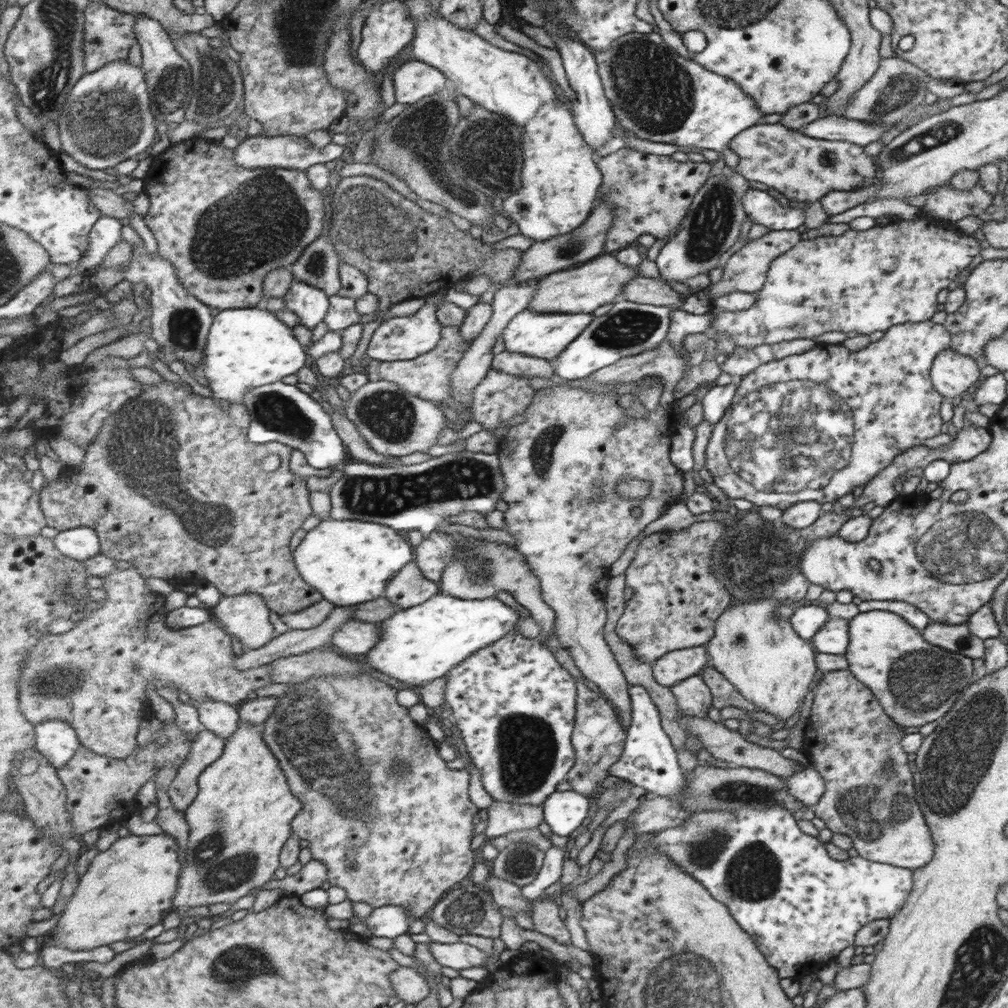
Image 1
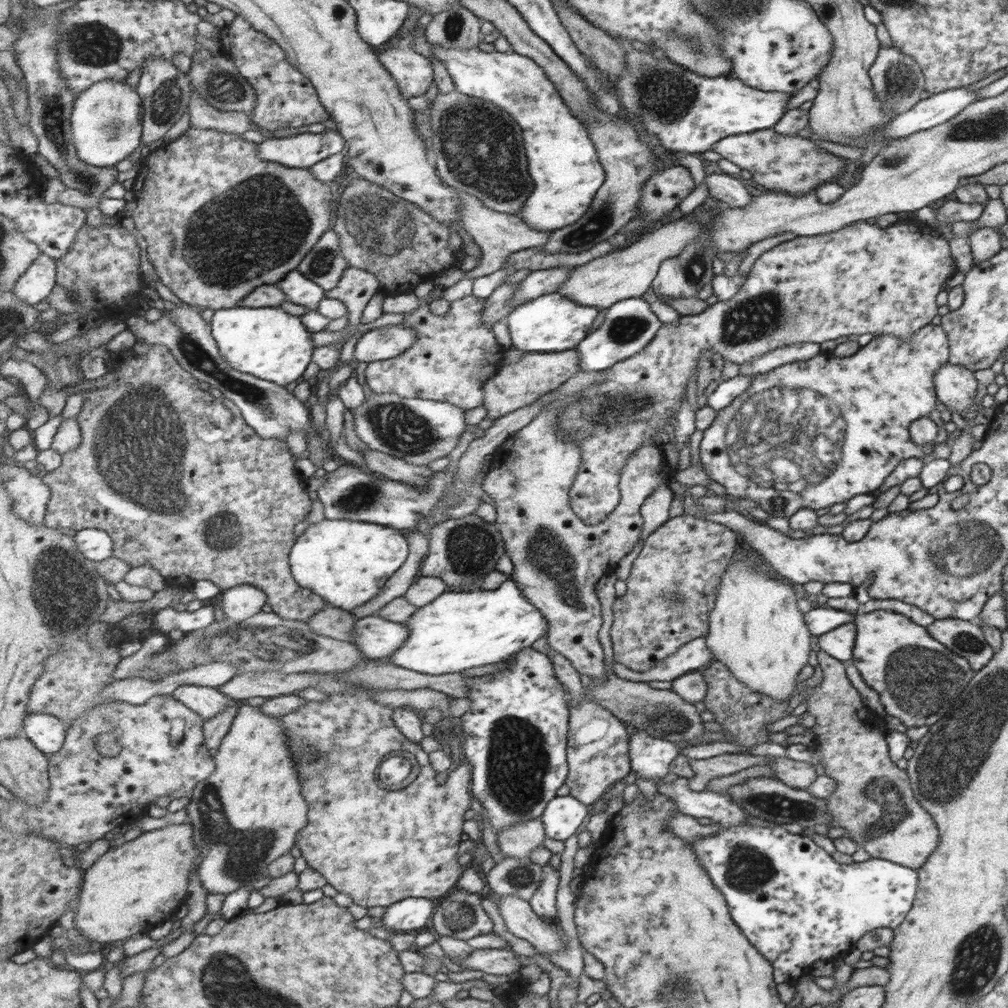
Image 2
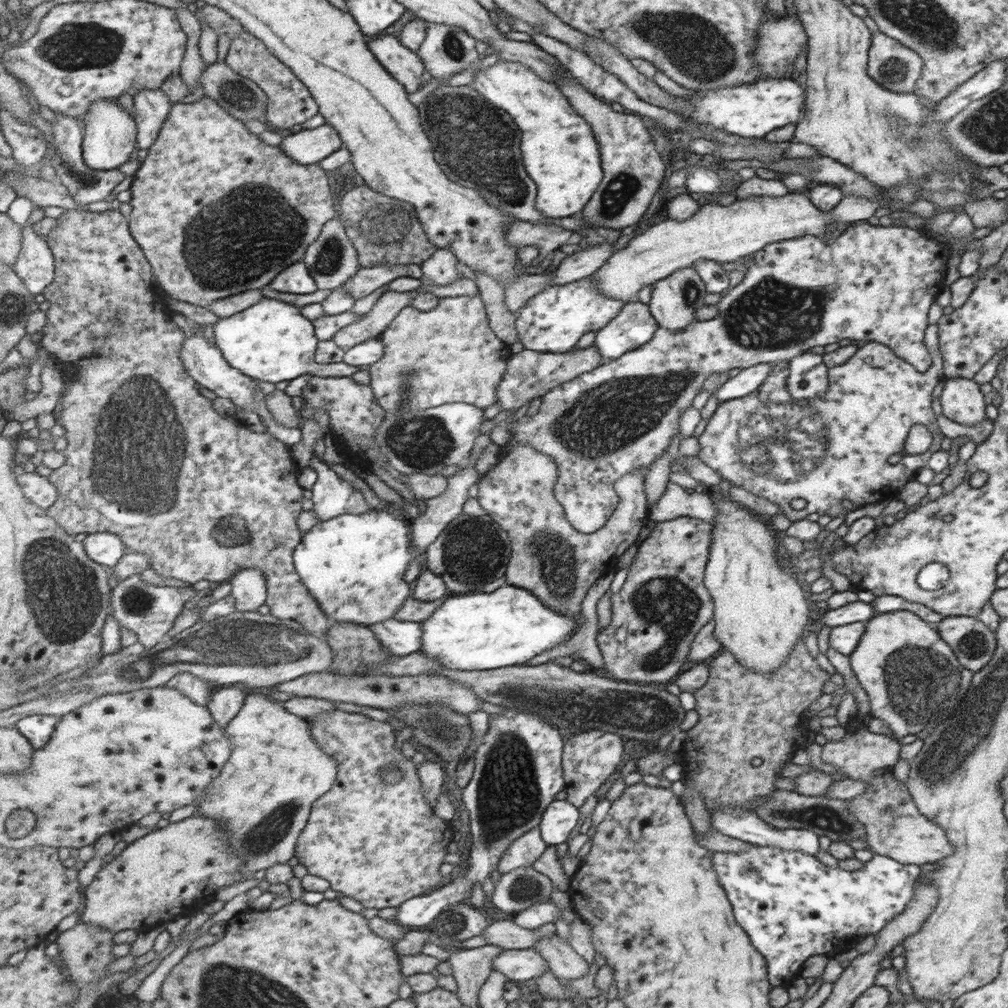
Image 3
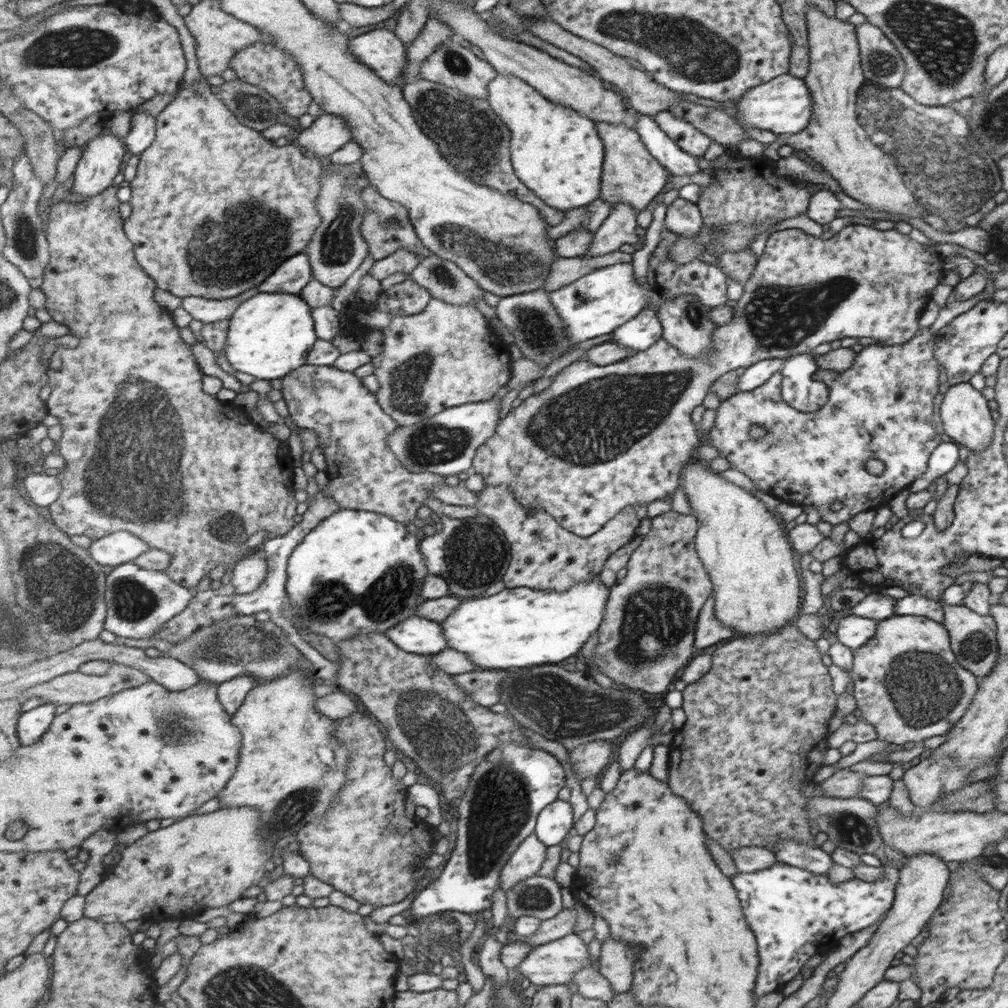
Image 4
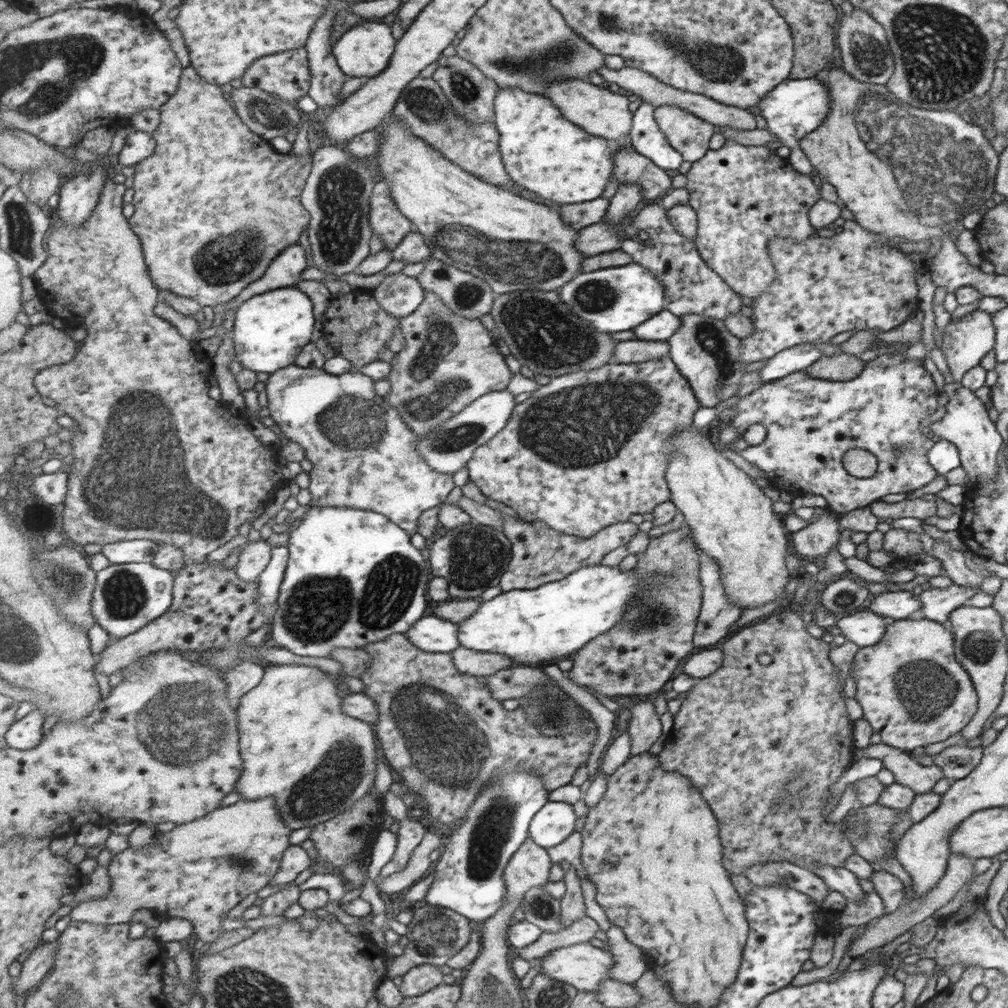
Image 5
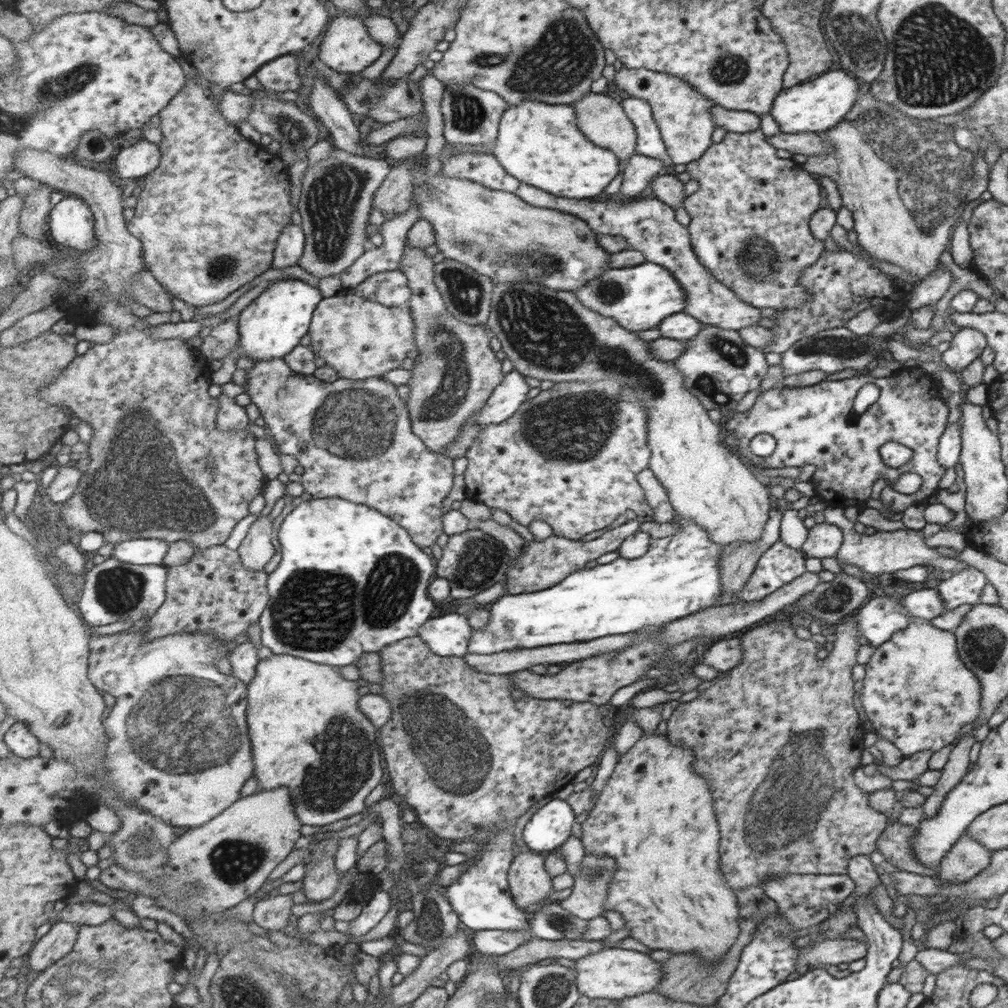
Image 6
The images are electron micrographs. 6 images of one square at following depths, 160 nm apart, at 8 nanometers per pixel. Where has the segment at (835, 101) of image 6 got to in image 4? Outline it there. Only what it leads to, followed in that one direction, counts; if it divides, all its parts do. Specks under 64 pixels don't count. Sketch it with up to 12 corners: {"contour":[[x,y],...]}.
{"contour":[[782,74],[735,102],[744,130],[795,134],[813,102],[803,79]]}

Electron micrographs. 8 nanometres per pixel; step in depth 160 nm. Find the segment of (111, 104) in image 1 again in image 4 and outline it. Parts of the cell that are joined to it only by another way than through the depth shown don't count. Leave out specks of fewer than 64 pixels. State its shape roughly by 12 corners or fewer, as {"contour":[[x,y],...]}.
{"contour":[[117,134],[89,140],[69,183],[90,199],[107,193],[127,151]]}

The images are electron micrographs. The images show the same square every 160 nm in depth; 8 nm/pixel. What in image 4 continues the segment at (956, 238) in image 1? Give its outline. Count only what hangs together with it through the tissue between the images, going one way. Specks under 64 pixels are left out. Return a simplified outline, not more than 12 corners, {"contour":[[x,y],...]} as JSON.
{"contour":[[771,233],[712,350],[580,359],[474,460],[587,538],[669,500],[722,374],[905,345],[909,237]]}

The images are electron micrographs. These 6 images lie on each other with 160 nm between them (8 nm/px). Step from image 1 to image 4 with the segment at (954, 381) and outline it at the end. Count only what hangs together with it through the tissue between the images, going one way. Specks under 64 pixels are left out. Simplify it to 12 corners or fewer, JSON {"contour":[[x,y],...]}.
{"contour":[[949,385],[937,421],[953,443],[985,450],[994,436],[985,398]]}

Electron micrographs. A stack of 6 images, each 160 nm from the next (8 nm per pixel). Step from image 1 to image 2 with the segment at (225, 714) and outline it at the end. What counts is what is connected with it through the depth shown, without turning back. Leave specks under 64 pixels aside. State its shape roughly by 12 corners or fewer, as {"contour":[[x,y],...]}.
{"contour":[[180,686],[173,696],[205,721],[236,703],[209,686]]}

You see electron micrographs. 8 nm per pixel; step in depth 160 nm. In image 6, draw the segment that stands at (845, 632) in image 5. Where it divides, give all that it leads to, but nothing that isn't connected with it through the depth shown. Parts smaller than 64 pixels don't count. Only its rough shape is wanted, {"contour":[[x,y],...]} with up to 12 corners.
{"contour":[[869,598],[854,623],[874,648],[909,624],[901,599]]}

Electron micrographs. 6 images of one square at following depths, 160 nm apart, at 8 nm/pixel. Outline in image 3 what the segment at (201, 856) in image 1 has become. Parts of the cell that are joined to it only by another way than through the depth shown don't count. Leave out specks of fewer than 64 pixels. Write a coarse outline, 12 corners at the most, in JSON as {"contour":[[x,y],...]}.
{"contour":[[248,692],[197,814],[247,878],[296,856],[339,764],[307,718]]}

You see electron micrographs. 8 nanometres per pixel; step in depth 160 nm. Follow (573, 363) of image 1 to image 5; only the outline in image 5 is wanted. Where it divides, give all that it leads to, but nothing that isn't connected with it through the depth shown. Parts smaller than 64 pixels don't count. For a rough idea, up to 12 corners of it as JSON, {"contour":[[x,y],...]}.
{"contour":[[664,308],[633,330],[634,338],[667,341],[682,320]]}

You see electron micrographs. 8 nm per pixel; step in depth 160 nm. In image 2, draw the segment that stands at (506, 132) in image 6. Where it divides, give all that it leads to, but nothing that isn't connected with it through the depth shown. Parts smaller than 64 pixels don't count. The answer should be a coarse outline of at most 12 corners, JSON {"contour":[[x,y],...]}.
{"contour":[[430,45],[459,92],[523,126],[537,188],[519,216],[579,222],[594,139],[533,58]]}

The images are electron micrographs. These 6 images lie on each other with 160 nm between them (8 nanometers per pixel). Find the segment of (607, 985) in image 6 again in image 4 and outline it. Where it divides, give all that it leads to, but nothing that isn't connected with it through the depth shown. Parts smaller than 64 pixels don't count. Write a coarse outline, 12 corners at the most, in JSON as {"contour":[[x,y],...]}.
{"contour":[[573,932],[533,948],[516,969],[544,987],[574,982],[595,967]]}

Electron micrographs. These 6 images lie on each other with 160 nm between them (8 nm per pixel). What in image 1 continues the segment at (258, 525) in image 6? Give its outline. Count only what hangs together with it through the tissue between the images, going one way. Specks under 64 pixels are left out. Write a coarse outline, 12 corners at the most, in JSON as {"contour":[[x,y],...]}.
{"contour":[[262,594],[224,596],[213,609],[251,649],[277,636]]}

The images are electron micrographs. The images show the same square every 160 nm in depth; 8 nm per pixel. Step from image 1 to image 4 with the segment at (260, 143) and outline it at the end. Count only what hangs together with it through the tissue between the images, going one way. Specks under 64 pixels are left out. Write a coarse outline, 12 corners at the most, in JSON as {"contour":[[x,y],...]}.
{"contour":[[325,112],[297,143],[314,158],[354,140],[345,117]]}

